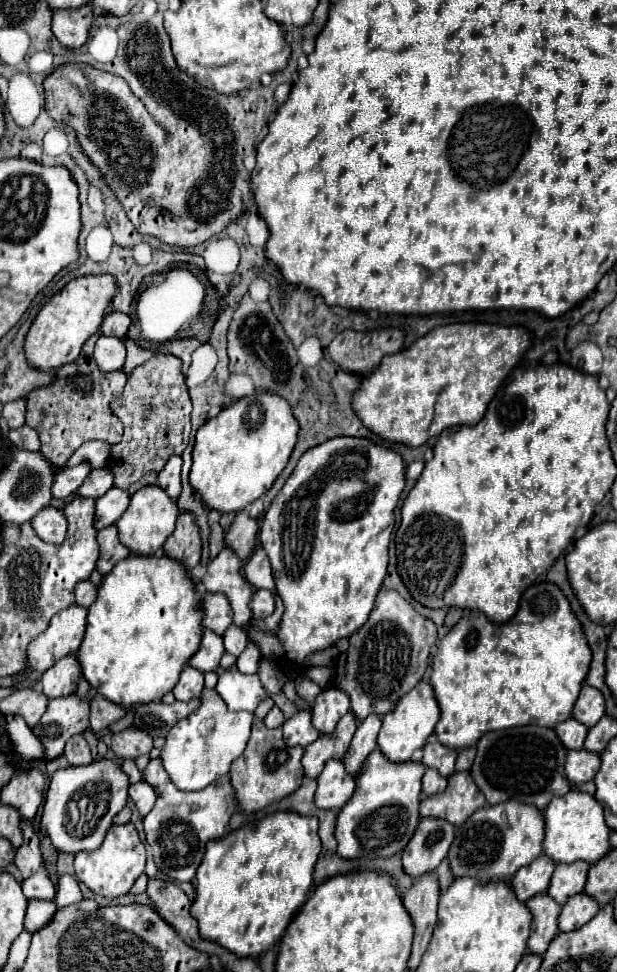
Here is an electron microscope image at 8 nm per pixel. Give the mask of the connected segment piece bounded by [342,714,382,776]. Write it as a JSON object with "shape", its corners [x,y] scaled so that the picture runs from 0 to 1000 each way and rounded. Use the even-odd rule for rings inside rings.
{"shape":[[[609,735],[596,737],[593,741],[587,741],[580,745],[580,751],[571,759],[571,765],[561,774],[561,778],[554,780],[554,786],[564,792],[564,796],[577,798],[583,794],[593,778],[609,770],[609,759],[613,759],[616,747],[619,747],[619,739]]]}

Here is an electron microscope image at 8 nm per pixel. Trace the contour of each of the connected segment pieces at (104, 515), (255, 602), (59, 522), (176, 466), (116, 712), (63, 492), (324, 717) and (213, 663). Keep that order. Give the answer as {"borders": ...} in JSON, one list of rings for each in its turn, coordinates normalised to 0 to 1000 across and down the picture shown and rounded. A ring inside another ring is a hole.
{"borders":[[[[182,500],[169,510],[156,514],[156,533],[152,533],[152,543],[165,545],[172,541],[182,541],[191,537],[191,533],[204,527],[211,519],[211,508],[204,504],[194,504]]],[[[415,607],[408,617],[405,617],[405,628],[408,628],[408,636],[418,636],[418,638],[428,638],[434,636],[447,626],[447,615],[438,607]]],[[[71,523],[58,533],[52,533],[55,547],[78,560],[97,560],[107,551],[107,533],[104,527],[94,523]]],[[[279,469],[266,484],[256,488],[256,500],[266,502],[272,506],[276,512],[288,512],[292,508],[292,481],[295,481],[295,471],[292,469]]],[[[156,714],[146,722],[146,749],[152,753],[162,753],[175,749],[182,743],[194,741],[204,735],[204,730],[178,720],[169,720],[162,714]]],[[[126,477],[120,481],[100,481],[91,486],[84,494],[84,510],[88,512],[113,512],[123,508],[130,496],[143,490],[146,479],[143,477]]],[[[522,710],[506,728],[506,745],[519,755],[538,755],[545,751],[548,741],[567,730],[567,718],[545,710]]],[[[331,648],[327,650],[327,660],[321,671],[308,677],[308,685],[324,689],[324,691],[344,691],[353,687],[357,675],[363,673],[363,660],[360,654],[344,652],[344,648]]]]}

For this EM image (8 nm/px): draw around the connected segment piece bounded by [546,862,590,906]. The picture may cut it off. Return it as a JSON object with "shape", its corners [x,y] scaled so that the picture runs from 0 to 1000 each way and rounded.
{"shape":[[[934,887],[934,891],[901,891],[885,920],[911,932],[924,922],[947,916],[953,893],[956,891],[947,891],[947,887]]]}

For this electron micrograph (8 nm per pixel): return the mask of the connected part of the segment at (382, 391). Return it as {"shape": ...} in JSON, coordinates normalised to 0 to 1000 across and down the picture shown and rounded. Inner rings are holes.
{"shape":[[[723,333],[697,340],[677,348],[665,358],[626,366],[596,387],[587,389],[583,399],[571,407],[571,420],[590,438],[629,455],[658,459],[684,459],[729,438],[768,438],[784,428],[784,422],[804,405],[810,393],[840,374],[859,356],[859,344],[846,335],[810,333]]]}

